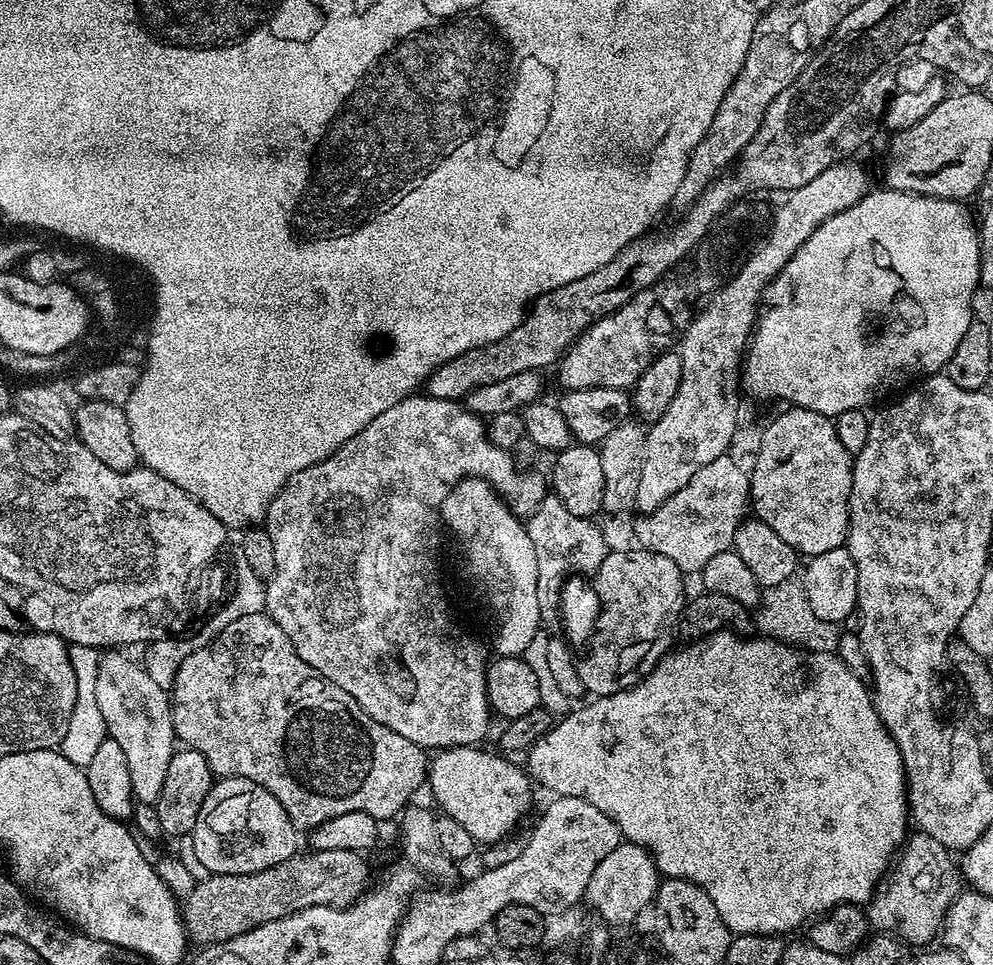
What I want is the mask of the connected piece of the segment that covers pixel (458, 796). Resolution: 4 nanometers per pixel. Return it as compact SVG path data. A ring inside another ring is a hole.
M465 746L463 748L446 748L440 751L437 751L435 755L431 757L430 767L428 770L428 774L426 777L427 783L432 784L432 796L434 799L440 803L439 811L443 813L445 816L449 816L450 818L454 818L454 822L459 822L462 827L475 838L481 845L487 846L489 844L494 844L500 841L503 841L505 838L511 837L513 835L512 832L516 828L516 823L519 822L520 819L523 818L524 815L528 812L528 807L532 804L532 787L534 787L533 781L530 779L529 773L525 771L523 767L518 765L511 765L507 760L504 754L497 754L495 751L487 752L484 749L484 746Z

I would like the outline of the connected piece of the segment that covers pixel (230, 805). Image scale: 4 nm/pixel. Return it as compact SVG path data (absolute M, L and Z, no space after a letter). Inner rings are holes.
M225 776L213 783L190 833L198 862L209 874L218 876L254 874L286 862L298 851L296 836L298 829L290 822L282 802L245 776Z

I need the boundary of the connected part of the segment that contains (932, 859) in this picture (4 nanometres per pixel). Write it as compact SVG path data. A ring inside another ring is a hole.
M919 830L913 831L907 837L886 883L866 905L869 925L873 929L887 930L895 934L908 946L931 945L928 943L935 936L937 939L941 935L944 922L948 919L950 906L962 891L962 885L960 885L962 868L958 860L952 856L955 855L949 848L942 846L938 838L927 836L925 832Z

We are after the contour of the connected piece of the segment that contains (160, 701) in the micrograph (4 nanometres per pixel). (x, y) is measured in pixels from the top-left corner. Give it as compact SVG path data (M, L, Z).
M108 650L100 657L95 686L98 710L102 710L102 718L108 725L108 736L126 754L133 797L152 806L162 794L162 782L166 782L166 770L170 770L170 758L178 744L172 725L172 701L169 693L146 674L143 663L135 664L120 652L123 651Z

